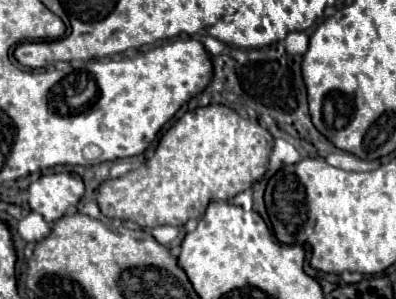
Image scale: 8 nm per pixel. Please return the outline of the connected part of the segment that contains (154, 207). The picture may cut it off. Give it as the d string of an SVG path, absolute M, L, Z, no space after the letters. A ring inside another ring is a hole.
M206 105L194 111L184 113L158 141L154 157L148 159L142 169L128 171L118 179L106 179L98 187L98 207L104 217L134 221L140 227L158 227L158 225L174 225L182 227L188 219L198 219L204 215L204 209L210 201L226 201L236 193L242 193L258 181L266 169L270 151L274 145L274 137L260 123L240 117L234 109L226 105Z

